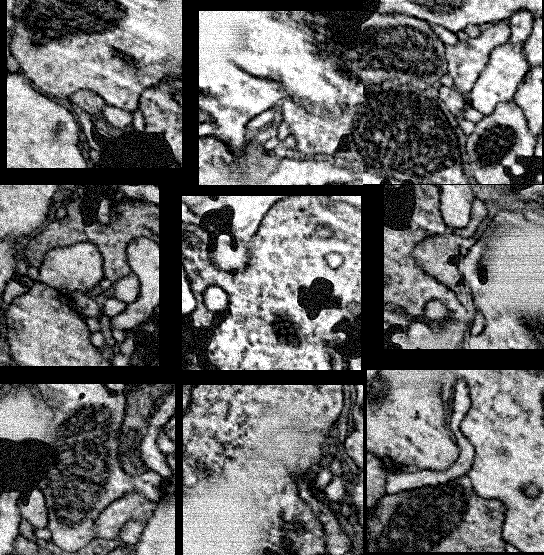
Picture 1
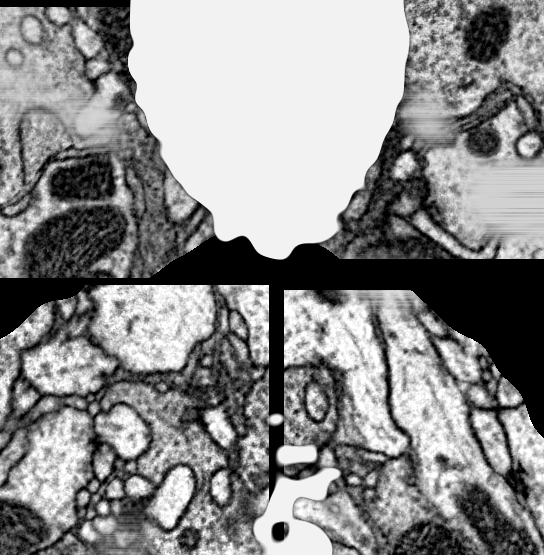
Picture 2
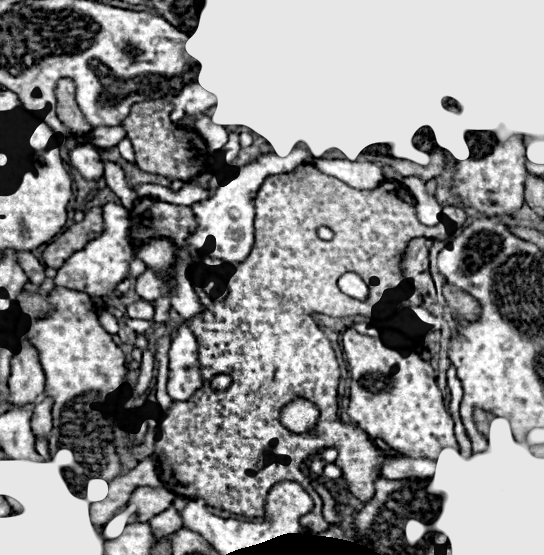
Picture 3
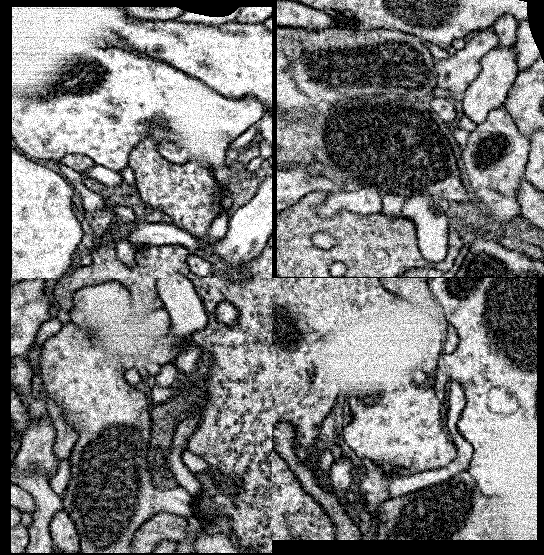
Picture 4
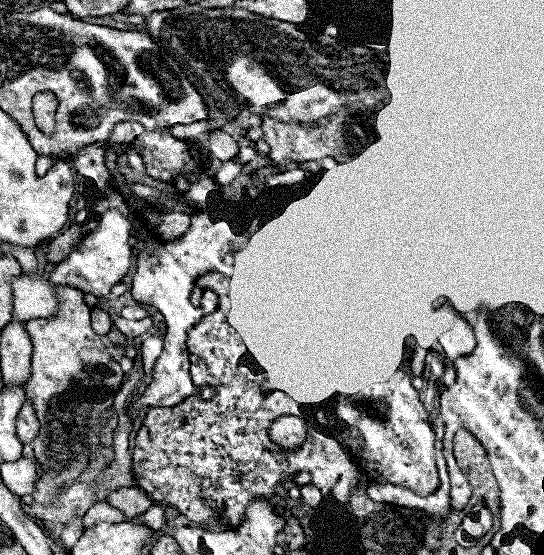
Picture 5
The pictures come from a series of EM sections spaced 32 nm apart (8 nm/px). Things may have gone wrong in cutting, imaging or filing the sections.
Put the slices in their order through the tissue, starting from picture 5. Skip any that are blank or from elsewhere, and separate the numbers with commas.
5, 3, 1, 4, 2

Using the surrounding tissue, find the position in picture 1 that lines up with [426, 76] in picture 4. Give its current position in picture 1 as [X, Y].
[438, 63]

